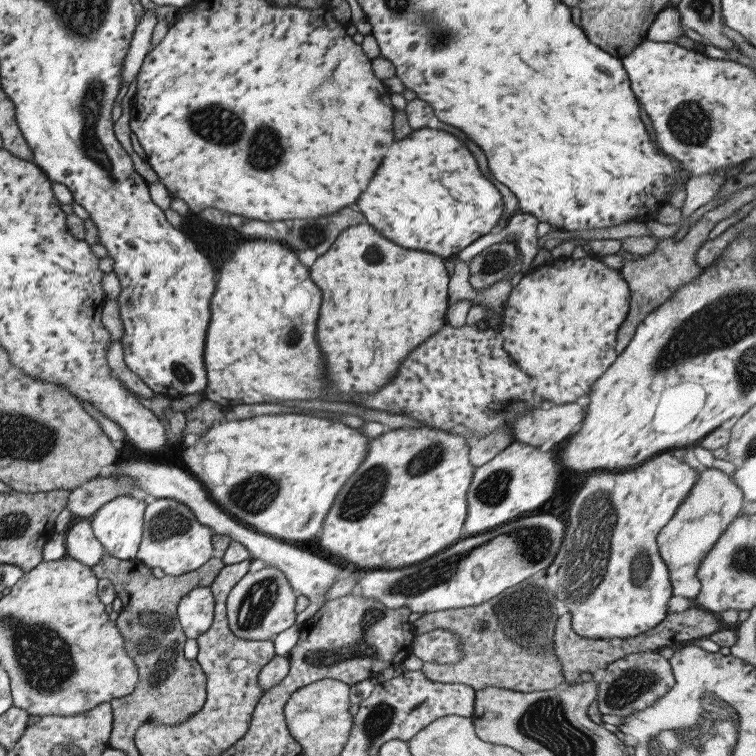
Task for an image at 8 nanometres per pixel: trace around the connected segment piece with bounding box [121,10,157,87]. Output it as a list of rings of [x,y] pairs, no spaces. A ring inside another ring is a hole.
[[[145,10],[133,34],[133,39],[124,61],[124,67],[122,67],[121,87],[124,84],[130,84],[139,72],[140,67],[142,67],[145,56],[153,48],[150,40],[152,38],[152,30],[154,30],[156,23],[156,13],[151,10]]]

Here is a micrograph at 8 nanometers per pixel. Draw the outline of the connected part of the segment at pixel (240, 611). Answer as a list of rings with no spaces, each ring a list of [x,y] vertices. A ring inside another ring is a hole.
[[[266,566],[257,572],[248,571],[227,596],[229,629],[234,636],[247,641],[268,640],[294,626],[297,614],[294,610],[298,593],[279,568]]]

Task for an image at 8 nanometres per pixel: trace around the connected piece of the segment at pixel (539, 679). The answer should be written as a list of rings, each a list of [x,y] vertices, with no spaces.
[[[541,573],[477,606],[421,615],[413,623],[416,634],[437,628],[449,630],[459,638],[463,655],[455,663],[425,662],[420,671],[431,681],[467,684],[474,690],[487,686],[525,693],[550,690],[552,680],[560,680],[560,661],[554,650],[555,626],[559,619],[554,604],[557,593],[550,590],[545,573]]]

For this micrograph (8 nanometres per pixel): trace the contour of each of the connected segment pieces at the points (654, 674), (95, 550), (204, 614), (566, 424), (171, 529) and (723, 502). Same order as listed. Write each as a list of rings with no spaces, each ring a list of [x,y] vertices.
[[[657,651],[634,653],[612,664],[601,673],[598,682],[599,709],[601,714],[629,716],[637,710],[644,710],[662,698],[674,686],[675,676],[669,660]]]
[[[91,519],[76,522],[66,534],[67,557],[79,560],[86,566],[93,567],[100,562],[106,550],[95,537],[91,527]]]
[[[210,586],[193,588],[177,606],[179,623],[187,638],[197,640],[213,623],[215,598]]]
[[[568,403],[554,405],[548,410],[532,409],[532,411],[527,411],[525,414],[519,414],[515,420],[515,428],[513,428],[515,430],[514,440],[534,446],[546,444],[548,440],[552,440],[557,446],[560,446],[568,438],[566,434],[570,428],[576,428],[578,424],[581,424],[586,410],[588,410],[588,406],[582,408],[582,406],[575,403]]]
[[[157,499],[147,504],[143,521],[142,542],[136,558],[148,568],[162,568],[166,575],[180,576],[200,568],[213,557],[211,528],[200,524],[192,510],[177,499]]]
[[[705,468],[697,476],[688,496],[657,536],[659,554],[668,565],[674,596],[696,598],[701,587],[699,578],[696,578],[699,564],[711,552],[724,529],[740,514],[745,504],[741,488],[724,471]]]

